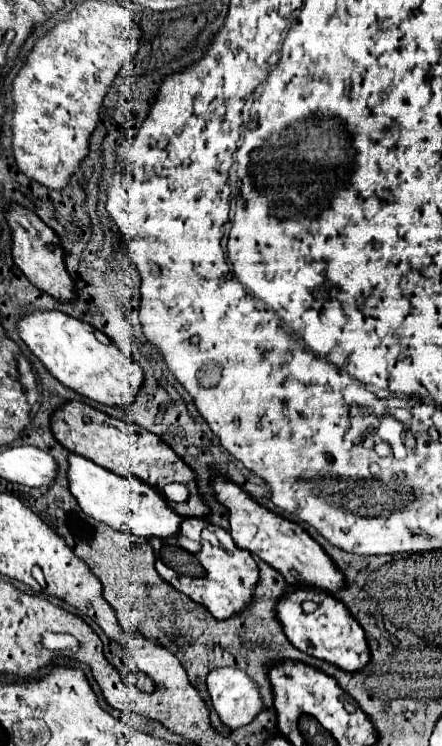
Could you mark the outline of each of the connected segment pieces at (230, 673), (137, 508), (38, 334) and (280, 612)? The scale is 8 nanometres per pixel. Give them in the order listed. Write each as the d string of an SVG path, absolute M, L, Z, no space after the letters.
M214 669L208 673L206 685L212 699L212 707L228 729L244 727L262 709L258 687L242 669Z
M76 453L68 455L68 465L70 491L86 515L110 525L112 529L140 537L172 537L178 533L182 517L168 507L164 495L158 489L150 487L140 479L110 473L108 469Z
M22 307L24 313L20 315L16 327L18 327L18 335L20 339L28 345L28 349L42 361L42 365L50 371L52 377L56 377L60 383L64 383L66 387L74 389L76 393L94 399L98 403L106 403L106 405L120 405L120 407L128 407L134 401L134 395L138 393L138 387L142 385L142 367L132 361L128 355L124 355L114 343L104 345L96 339L94 335L94 327L90 323L84 323L80 319L74 319L62 311L38 311L32 307Z
M290 587L276 603L276 617L294 647L300 651L324 659L344 671L360 671L370 661L366 635L360 623L350 615L340 599L318 589Z

